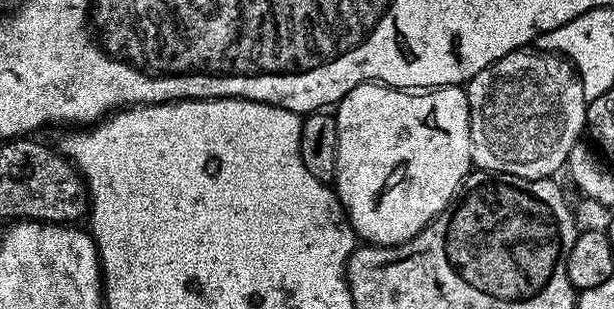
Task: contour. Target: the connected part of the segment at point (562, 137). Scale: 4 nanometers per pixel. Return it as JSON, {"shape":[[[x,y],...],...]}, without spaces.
{"shape":[[[510,50],[506,56],[501,56],[494,64],[486,64],[483,70],[479,70],[467,82],[465,96],[469,100],[469,133],[471,134],[471,158],[473,168],[483,172],[496,172],[503,176],[518,176],[528,180],[543,180],[552,177],[565,164],[565,159],[573,152],[577,139],[586,131],[585,109],[587,101],[583,94],[581,77],[577,75],[576,68],[568,60],[557,54],[550,54],[540,50]]]}

